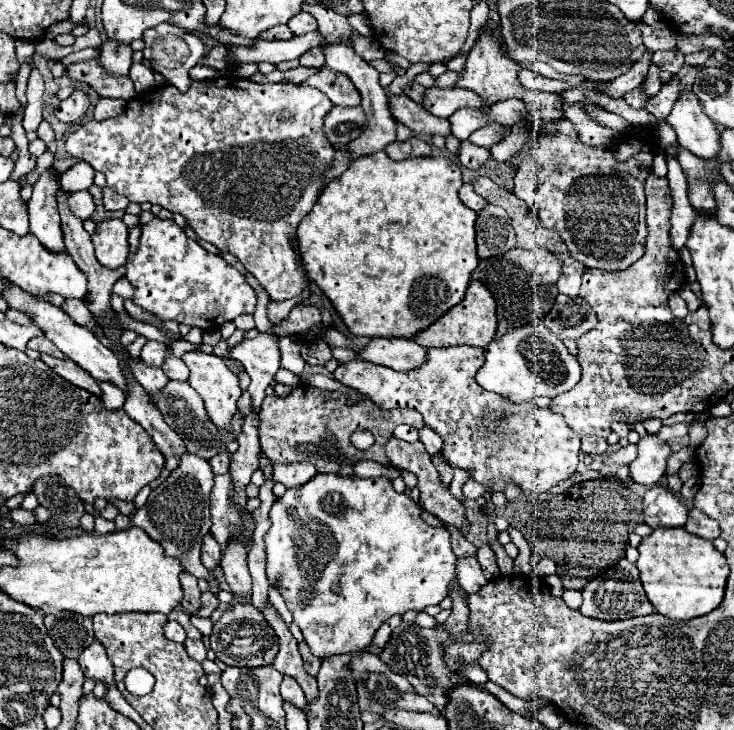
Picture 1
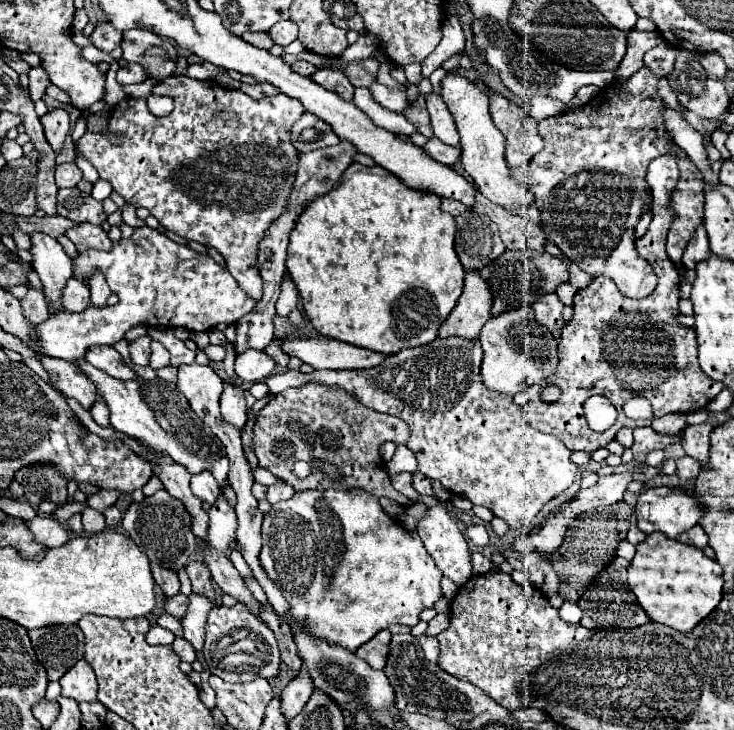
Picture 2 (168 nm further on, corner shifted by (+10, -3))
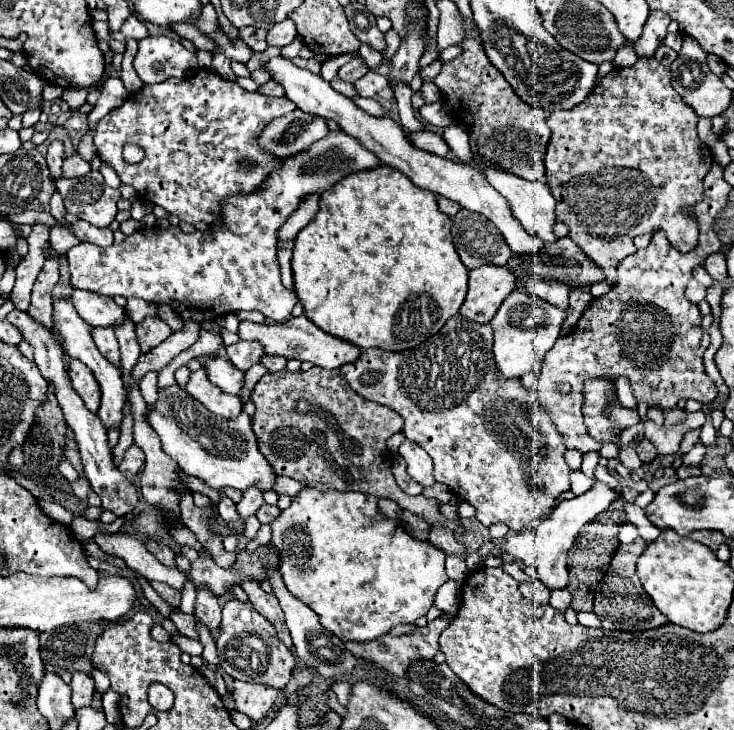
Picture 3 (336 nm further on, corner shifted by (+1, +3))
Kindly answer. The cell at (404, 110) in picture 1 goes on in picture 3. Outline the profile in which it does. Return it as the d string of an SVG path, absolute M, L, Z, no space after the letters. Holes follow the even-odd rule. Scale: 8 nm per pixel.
M337 76L330 81L331 86L338 92L344 94L349 98L358 97L357 92L352 83L344 82L340 80Z

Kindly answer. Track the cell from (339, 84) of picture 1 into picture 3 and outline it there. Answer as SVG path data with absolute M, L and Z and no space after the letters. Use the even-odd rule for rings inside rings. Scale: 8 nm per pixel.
M355 56L351 62L347 62L347 64L343 64L343 66L339 68L337 76L339 76L341 80L345 80L345 82L355 82L355 80L359 80L363 74L367 74L367 72L369 72L369 66L363 62L361 56Z

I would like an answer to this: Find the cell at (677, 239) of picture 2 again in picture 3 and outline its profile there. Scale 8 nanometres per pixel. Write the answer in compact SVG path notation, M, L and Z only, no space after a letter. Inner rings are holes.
M639 58L637 64L629 66L629 68L613 68L607 76L603 76L599 80L599 84L591 90L591 94L573 110L557 110L551 112L547 124L551 128L551 140L547 146L547 154L545 154L545 168L547 168L547 184L551 188L551 194L557 200L557 220L569 226L569 238L573 242L577 242L577 246L599 266L603 268L603 272L607 274L607 284L613 286L615 284L615 270L619 266L619 262L629 256L635 254L637 248L633 244L635 236L647 234L647 232L657 232L663 230L667 234L667 240L673 244L675 250L679 252L691 252L697 246L697 238L699 238L699 226L693 218L689 218L687 214L681 212L681 208L693 206L703 198L703 178L707 176L711 164L713 164L713 156L711 156L711 148L705 146L699 136L697 136L697 116L693 114L693 110L689 106L685 106L685 102L679 98L679 94L673 90L671 86L671 72L667 66L659 64L655 58Z

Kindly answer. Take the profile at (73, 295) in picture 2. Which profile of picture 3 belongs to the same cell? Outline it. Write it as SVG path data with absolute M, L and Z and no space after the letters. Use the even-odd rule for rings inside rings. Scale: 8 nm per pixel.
M74 290L71 300L79 316L89 326L119 326L125 320L125 310L111 298L85 290Z

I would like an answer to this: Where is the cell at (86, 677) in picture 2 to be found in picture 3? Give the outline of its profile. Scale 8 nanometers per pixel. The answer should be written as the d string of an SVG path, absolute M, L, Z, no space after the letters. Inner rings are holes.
M75 672L73 680L71 680L71 688L73 688L73 698L71 704L73 708L85 708L91 704L93 698L93 690L95 690L95 682L91 676L83 674L83 672Z

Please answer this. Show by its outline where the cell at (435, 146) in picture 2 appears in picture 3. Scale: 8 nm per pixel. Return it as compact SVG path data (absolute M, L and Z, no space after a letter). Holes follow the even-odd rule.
M407 132L407 136L411 138L411 144L415 144L415 148L419 148L419 150L427 150L427 152L437 154L437 156L447 156L447 152L449 152L449 146L445 144L445 140L439 134Z

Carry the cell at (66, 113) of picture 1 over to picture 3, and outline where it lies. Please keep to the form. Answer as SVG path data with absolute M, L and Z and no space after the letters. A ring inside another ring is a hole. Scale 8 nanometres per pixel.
M51 142L47 150L47 168L51 178L61 178L61 164L63 164L63 142Z

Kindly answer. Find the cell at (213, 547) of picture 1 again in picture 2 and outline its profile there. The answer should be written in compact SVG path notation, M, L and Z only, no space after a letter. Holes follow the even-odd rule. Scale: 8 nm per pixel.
M192 560L186 566L186 572L190 576L192 582L192 590L206 594L210 600L214 600L214 588L212 588L212 580L210 580L210 570L206 568L206 564L202 564L202 560Z

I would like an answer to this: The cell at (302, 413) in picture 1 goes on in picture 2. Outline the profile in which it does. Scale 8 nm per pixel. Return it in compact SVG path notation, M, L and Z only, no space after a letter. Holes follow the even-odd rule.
M304 384L280 392L258 412L254 452L260 466L268 468L276 478L292 484L294 490L364 488L378 498L386 496L402 506L410 506L412 502L392 488L380 456L380 446L384 442L392 440L396 444L406 444L408 438L410 428L402 418L376 412L338 386ZM324 440L328 440L328 448ZM298 462L310 466L308 476L300 478L296 474L294 466Z

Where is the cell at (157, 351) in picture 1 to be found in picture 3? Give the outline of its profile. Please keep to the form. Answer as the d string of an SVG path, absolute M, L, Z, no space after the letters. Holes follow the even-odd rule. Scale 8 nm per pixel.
M147 316L143 322L135 324L135 332L137 332L137 340L143 352L149 352L151 348L159 346L165 338L169 338L173 334L171 326L165 324L159 316Z

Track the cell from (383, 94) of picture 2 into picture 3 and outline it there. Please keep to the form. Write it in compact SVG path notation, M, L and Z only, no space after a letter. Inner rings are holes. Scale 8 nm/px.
M367 72L363 78L359 78L359 82L353 84L355 86L355 92L359 96L365 96L365 98L373 98L379 90L387 88L387 78L377 74L377 72Z

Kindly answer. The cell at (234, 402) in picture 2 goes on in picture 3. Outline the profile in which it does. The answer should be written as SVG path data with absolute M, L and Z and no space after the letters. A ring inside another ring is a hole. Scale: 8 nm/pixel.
M207 356L203 368L207 372L209 382L219 386L227 394L239 394L243 386L243 372L239 372L231 362L221 356Z

